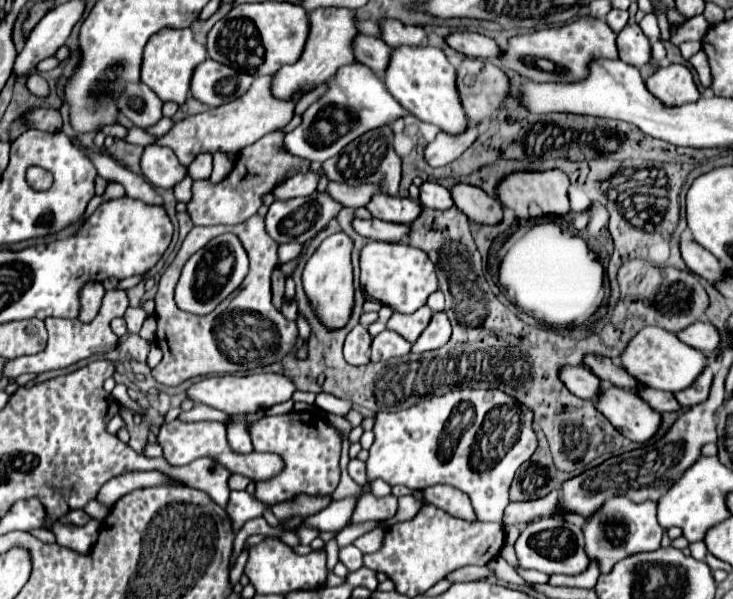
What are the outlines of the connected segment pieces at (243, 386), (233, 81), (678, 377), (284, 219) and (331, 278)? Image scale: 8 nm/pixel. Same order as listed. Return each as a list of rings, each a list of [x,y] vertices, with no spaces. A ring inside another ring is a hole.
[[[223,374],[223,376],[209,376],[201,382],[189,386],[187,398],[191,398],[197,404],[207,404],[211,408],[217,408],[225,414],[243,414],[243,412],[257,412],[267,410],[275,404],[281,404],[291,398],[295,392],[293,382],[281,374],[251,374],[251,376],[235,376],[235,374]]]
[[[211,58],[201,62],[191,78],[191,94],[195,100],[217,108],[225,102],[233,102],[233,98],[239,98],[245,94],[245,90],[251,86],[253,78],[247,74],[241,74],[229,66],[223,66]]]
[[[645,326],[645,330],[641,330],[625,348],[621,364],[631,376],[635,376],[645,386],[675,394],[689,388],[703,374],[709,364],[709,356],[701,350],[695,350],[693,346],[687,346],[673,332],[667,332],[657,326]]]
[[[315,190],[311,196],[305,196],[305,198],[291,198],[285,202],[273,202],[269,206],[267,216],[265,216],[265,224],[267,224],[267,230],[275,242],[279,242],[279,244],[301,242],[303,244],[305,240],[313,238],[329,220],[337,218],[341,208],[343,208],[343,204],[337,202],[335,198],[331,198],[329,192]]]
[[[345,232],[331,234],[313,252],[313,256],[307,260],[305,270],[303,270],[303,288],[305,288],[305,292],[309,296],[309,300],[313,302],[317,316],[329,328],[345,326],[349,316],[351,316],[351,308],[353,308],[351,250],[353,250],[353,240]]]

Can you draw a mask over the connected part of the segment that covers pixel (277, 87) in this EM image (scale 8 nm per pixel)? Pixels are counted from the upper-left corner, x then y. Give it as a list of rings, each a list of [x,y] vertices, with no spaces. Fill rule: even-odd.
[[[317,8],[309,14],[311,22],[311,32],[309,40],[305,44],[305,50],[301,58],[295,64],[283,66],[273,80],[273,92],[279,98],[289,98],[297,90],[313,90],[319,84],[327,82],[341,66],[353,64],[353,40],[357,36],[357,26],[355,26],[355,10],[349,8]]]

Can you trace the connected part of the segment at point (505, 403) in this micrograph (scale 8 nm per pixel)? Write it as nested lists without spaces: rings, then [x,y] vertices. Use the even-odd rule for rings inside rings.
[[[455,390],[423,400],[401,412],[377,412],[373,424],[375,442],[369,448],[367,458],[367,484],[359,494],[369,492],[369,482],[375,478],[383,478],[389,486],[403,484],[417,490],[425,490],[427,486],[435,484],[449,484],[471,498],[477,520],[505,526],[503,512],[509,504],[509,486],[515,470],[535,452],[535,432],[531,422],[533,414],[529,414],[525,406],[513,402],[513,398],[501,390]]]

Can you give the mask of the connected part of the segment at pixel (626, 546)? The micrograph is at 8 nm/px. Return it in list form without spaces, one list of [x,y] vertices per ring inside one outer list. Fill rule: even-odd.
[[[611,498],[583,528],[585,532],[585,550],[589,550],[589,558],[597,558],[601,562],[601,572],[609,572],[615,562],[627,558],[635,552],[649,552],[661,546],[663,528],[657,522],[657,504],[655,502],[629,502],[629,498]]]

